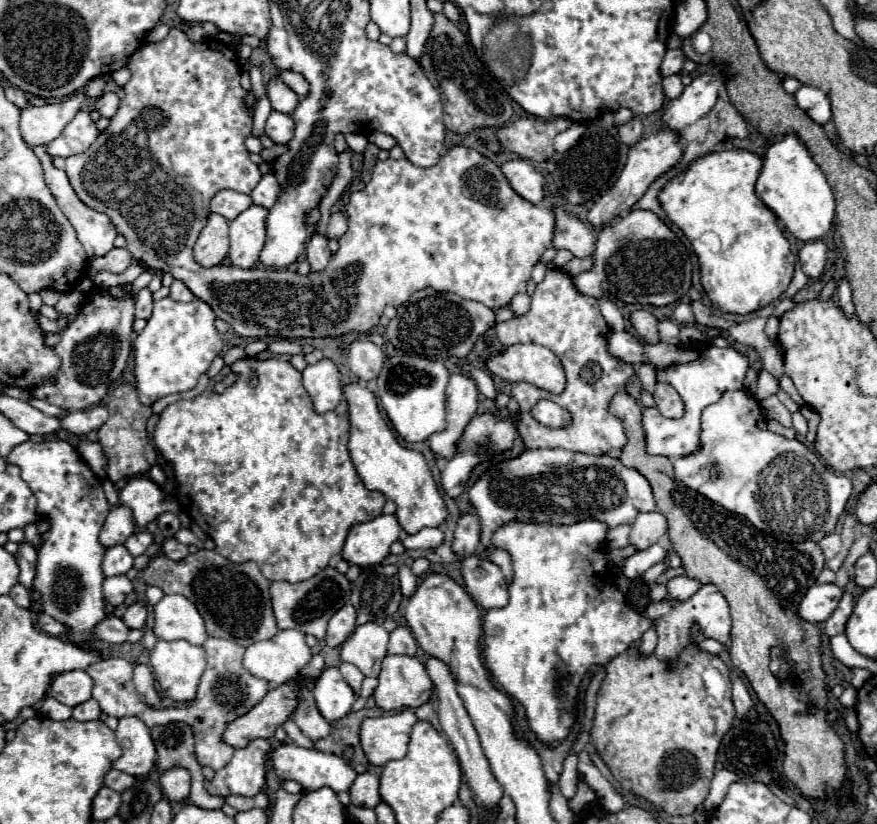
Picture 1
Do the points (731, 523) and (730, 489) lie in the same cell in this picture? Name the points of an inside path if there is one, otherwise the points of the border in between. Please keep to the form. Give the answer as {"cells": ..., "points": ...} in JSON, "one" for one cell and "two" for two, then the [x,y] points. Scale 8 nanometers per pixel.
{"cells":"two","points":[[677,479],[685,484],[685,486],[696,490],[701,496],[722,506],[725,510],[744,516],[748,523],[751,523],[757,530],[783,541]]}

